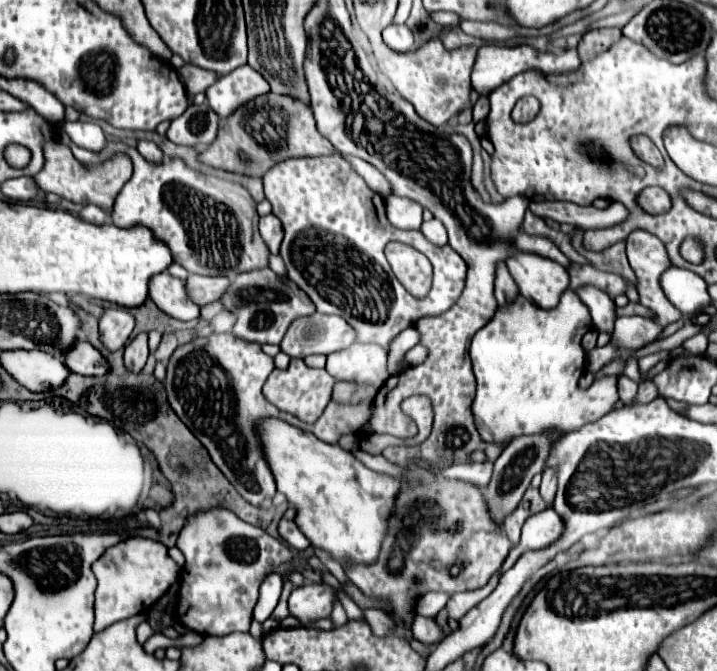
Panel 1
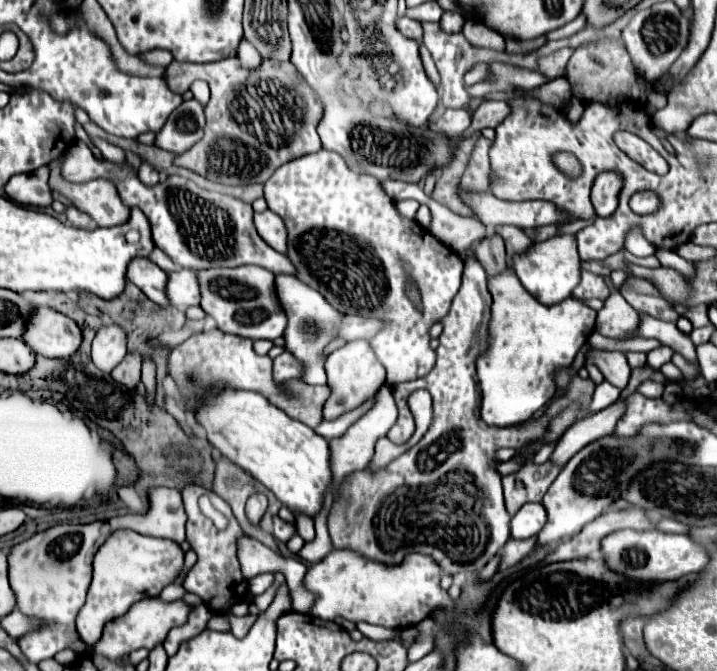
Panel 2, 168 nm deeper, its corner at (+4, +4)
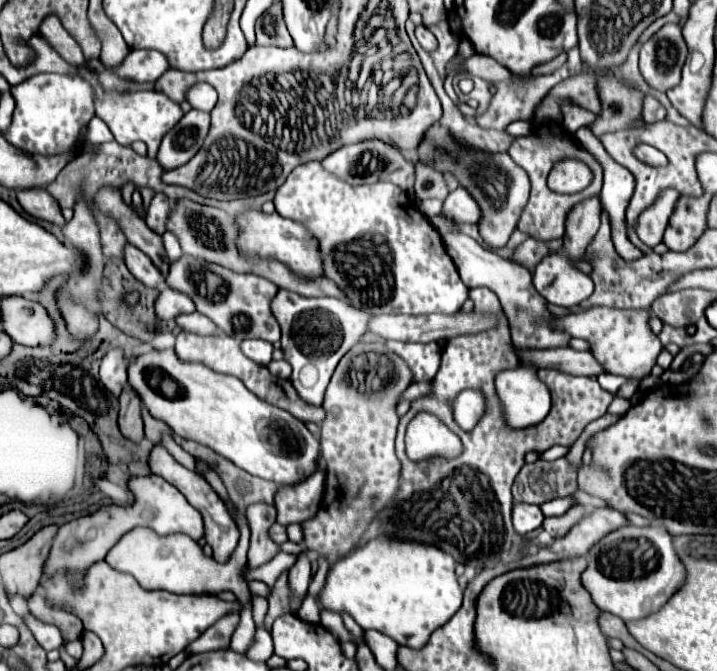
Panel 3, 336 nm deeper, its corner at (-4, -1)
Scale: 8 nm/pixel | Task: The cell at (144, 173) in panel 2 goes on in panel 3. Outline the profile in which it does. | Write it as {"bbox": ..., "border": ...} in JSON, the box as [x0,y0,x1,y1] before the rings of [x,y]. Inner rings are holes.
{"bbox":[146,192,170,234],"border":[[[156,192],[150,206],[148,206],[148,210],[146,210],[148,228],[154,230],[156,234],[164,234],[168,214],[170,214],[170,200],[162,192]]]}

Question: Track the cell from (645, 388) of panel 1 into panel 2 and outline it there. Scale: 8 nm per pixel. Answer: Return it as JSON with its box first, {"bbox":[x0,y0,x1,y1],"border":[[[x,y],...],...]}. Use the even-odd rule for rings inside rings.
{"bbox":[550,401,624,465],"border":[[[618,401],[602,411],[598,411],[590,419],[582,419],[574,423],[566,433],[560,437],[550,461],[554,465],[564,465],[568,459],[572,459],[584,445],[590,441],[596,441],[598,437],[606,437],[606,433],[612,433],[616,427],[616,421],[624,413],[624,401]]]}

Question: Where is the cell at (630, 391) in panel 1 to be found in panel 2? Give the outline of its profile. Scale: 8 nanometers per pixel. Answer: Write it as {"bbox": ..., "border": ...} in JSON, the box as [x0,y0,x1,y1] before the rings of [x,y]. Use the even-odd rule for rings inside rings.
{"bbox":[586,349,630,389],"border":[[[590,349],[586,353],[586,365],[596,365],[602,375],[606,377],[608,383],[616,385],[618,389],[624,389],[630,379],[630,367],[620,351],[600,351],[600,349]]]}

